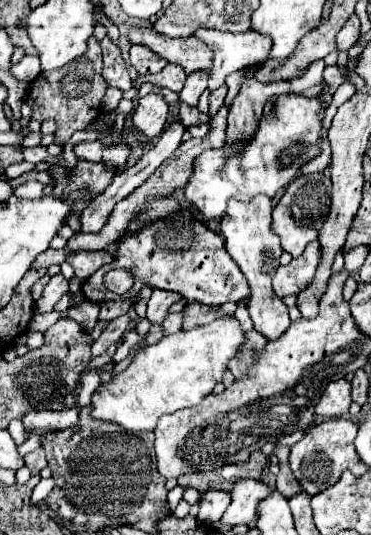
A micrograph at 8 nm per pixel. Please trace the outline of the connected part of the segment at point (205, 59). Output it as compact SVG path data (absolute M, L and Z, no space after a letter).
M133 28L129 34L131 44L141 44L159 54L169 62L177 62L185 68L187 74L195 70L209 70L211 68L211 50L193 36L189 38L169 38L155 28Z

